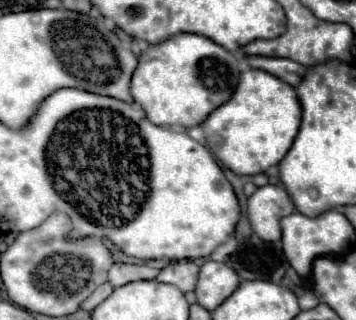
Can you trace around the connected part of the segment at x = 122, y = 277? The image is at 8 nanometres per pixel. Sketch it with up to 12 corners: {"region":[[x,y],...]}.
{"region":[[114,264],[108,272],[112,286],[154,280],[158,268],[146,264]]}

